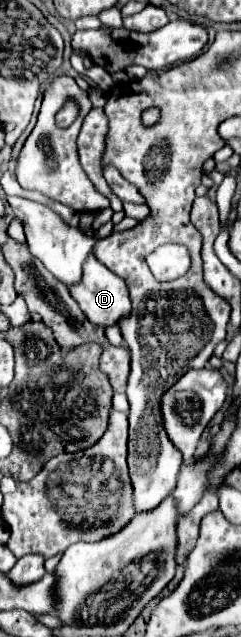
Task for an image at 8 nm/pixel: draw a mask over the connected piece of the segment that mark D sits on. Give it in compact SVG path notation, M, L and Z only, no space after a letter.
M93 252L87 256L87 260L83 264L81 282L71 284L69 292L75 298L75 302L79 304L79 308L87 314L87 318L91 318L91 322L95 322L97 326L107 328L111 324L117 324L121 320L121 316L127 316L131 310L131 300L129 300L125 282L117 274L113 274L105 264L101 264Z

